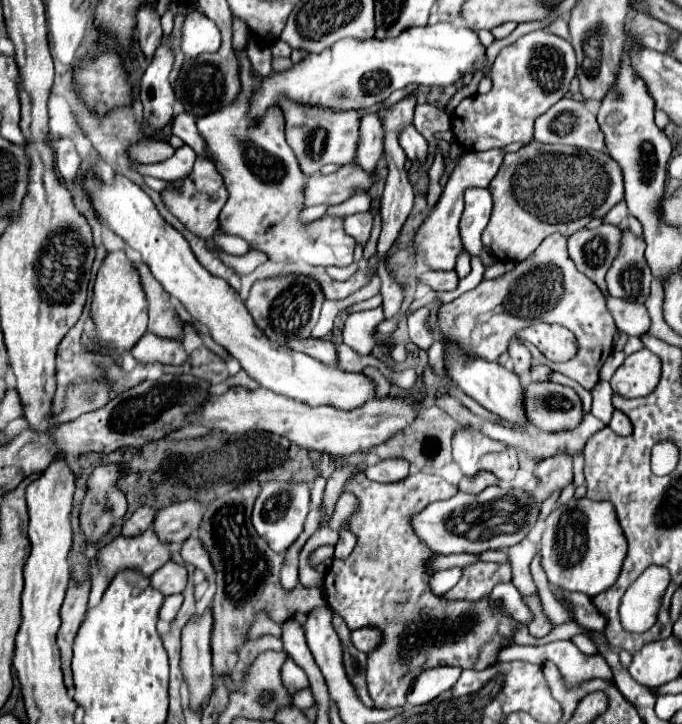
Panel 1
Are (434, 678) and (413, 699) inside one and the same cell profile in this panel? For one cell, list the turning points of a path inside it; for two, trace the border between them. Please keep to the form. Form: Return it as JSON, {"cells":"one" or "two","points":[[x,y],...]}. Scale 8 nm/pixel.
{"cells":"one","points":[[424,690]]}

